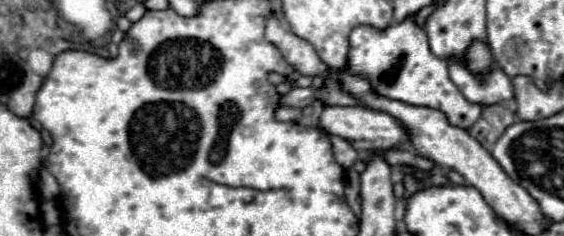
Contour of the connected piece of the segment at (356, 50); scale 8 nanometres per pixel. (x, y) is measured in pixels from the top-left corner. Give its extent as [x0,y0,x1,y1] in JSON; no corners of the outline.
[349,16,481,128]

